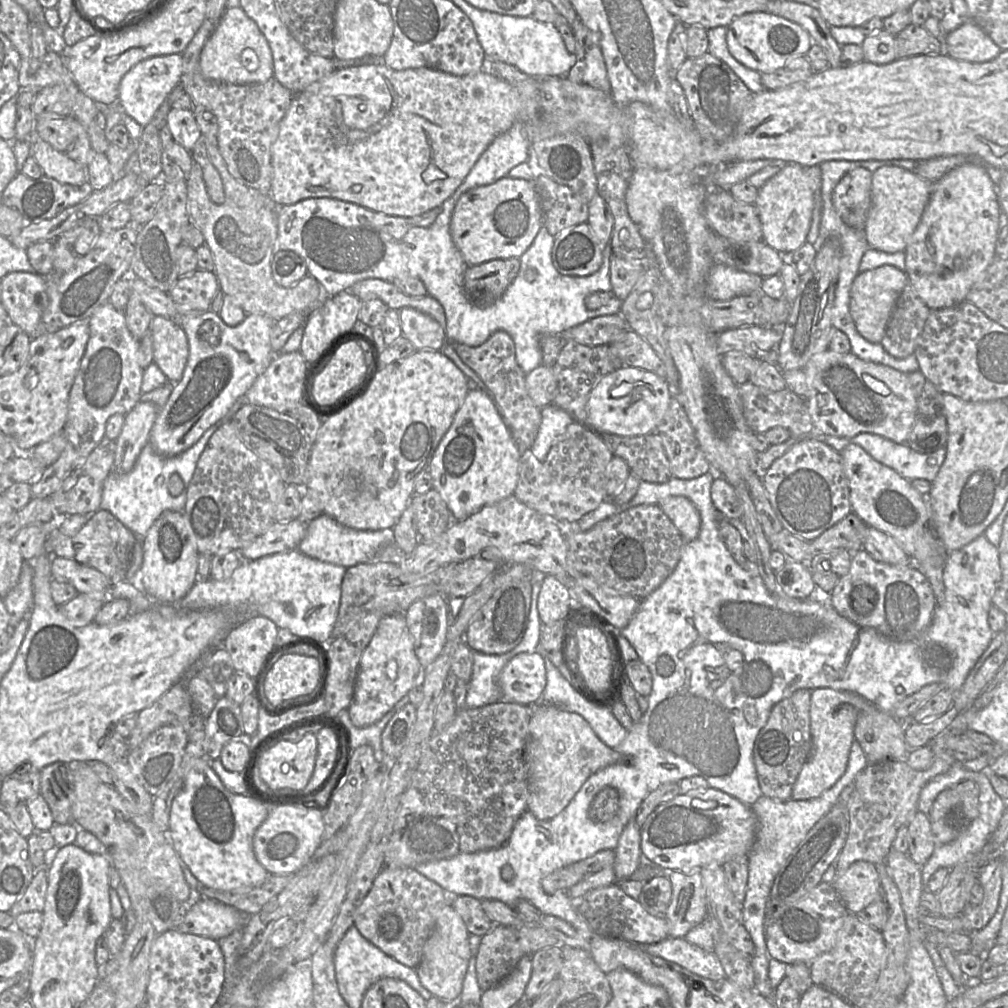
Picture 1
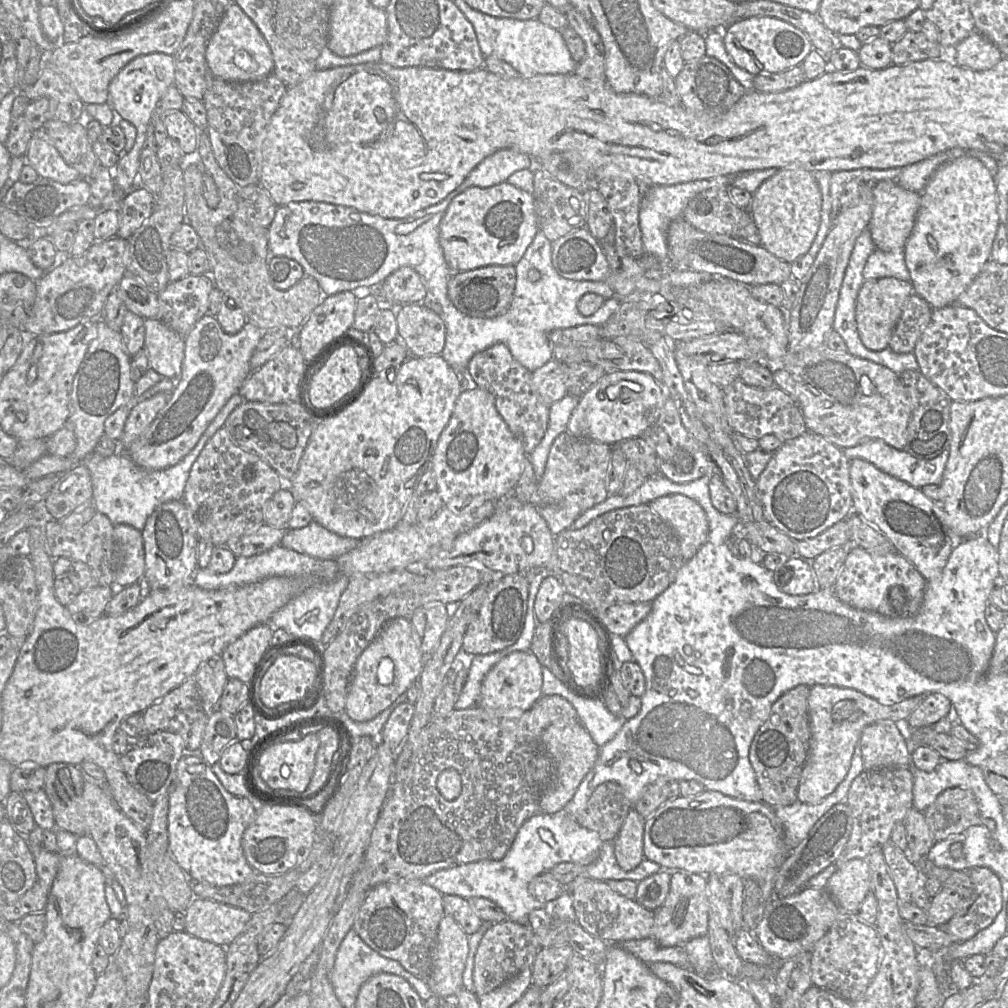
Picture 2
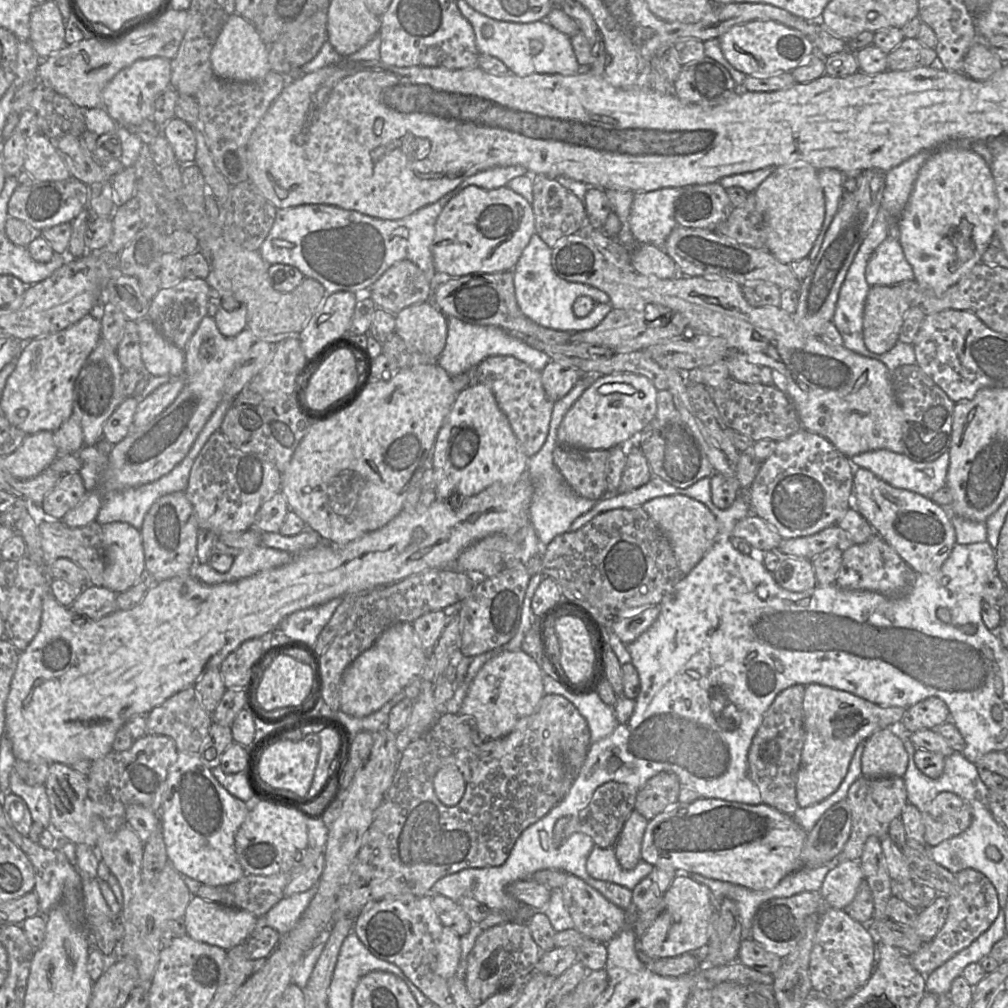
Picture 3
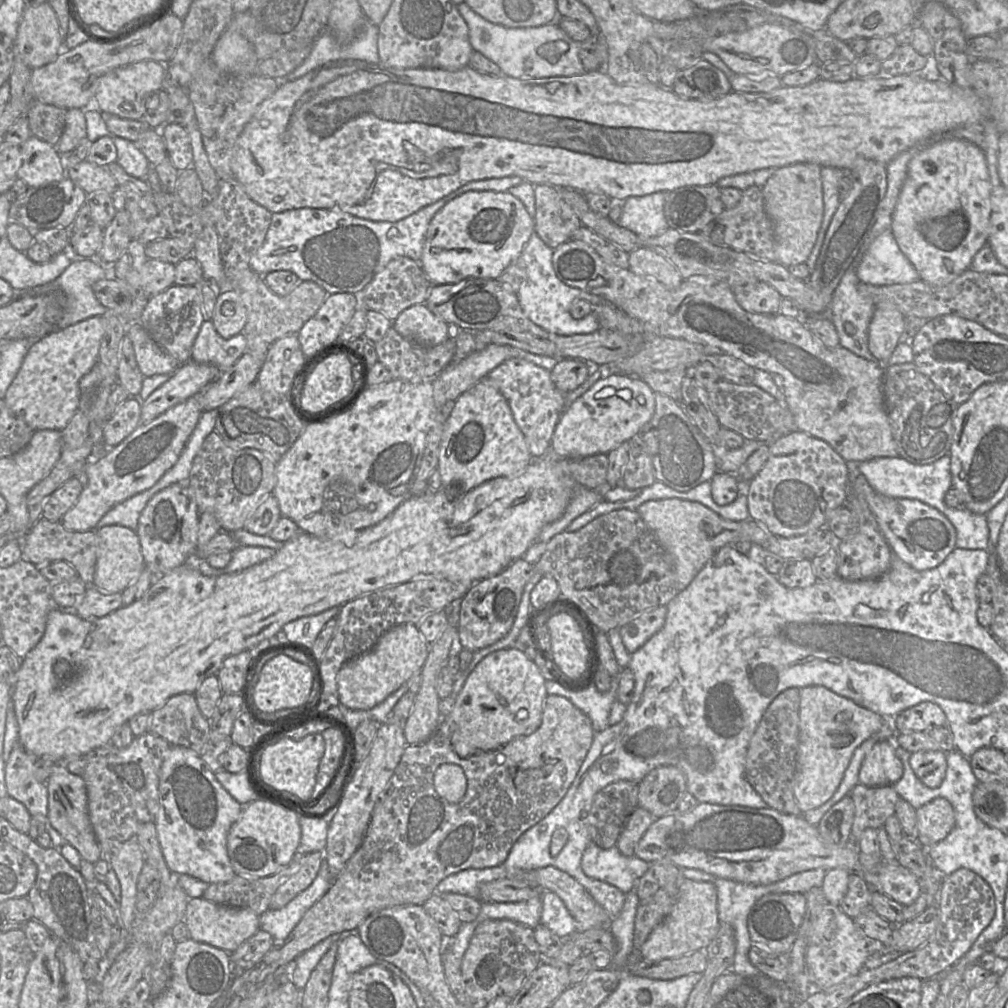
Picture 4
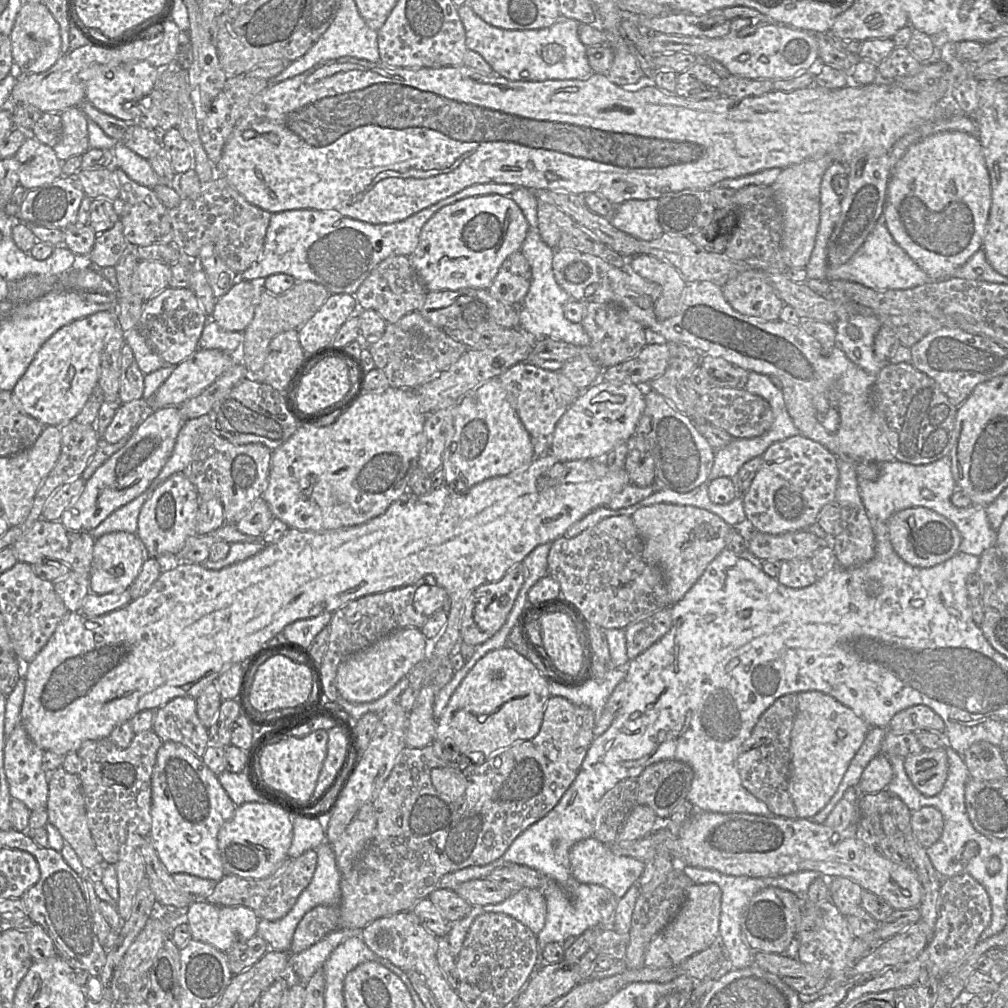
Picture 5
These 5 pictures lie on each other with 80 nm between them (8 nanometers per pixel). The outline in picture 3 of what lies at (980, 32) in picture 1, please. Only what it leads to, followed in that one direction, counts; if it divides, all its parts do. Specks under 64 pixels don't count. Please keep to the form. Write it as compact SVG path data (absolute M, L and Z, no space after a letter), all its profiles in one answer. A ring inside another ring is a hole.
M978 38L964 57L963 72L975 81L985 81L994 75L1004 62Z

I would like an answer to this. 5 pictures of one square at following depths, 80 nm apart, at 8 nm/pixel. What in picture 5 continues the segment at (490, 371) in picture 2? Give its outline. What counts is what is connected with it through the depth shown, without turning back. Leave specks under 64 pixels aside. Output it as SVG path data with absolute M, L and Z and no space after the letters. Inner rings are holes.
M527 362L515 364L500 374L498 379L531 437L535 457L550 453L556 424L578 398L581 390L560 371L545 370Z

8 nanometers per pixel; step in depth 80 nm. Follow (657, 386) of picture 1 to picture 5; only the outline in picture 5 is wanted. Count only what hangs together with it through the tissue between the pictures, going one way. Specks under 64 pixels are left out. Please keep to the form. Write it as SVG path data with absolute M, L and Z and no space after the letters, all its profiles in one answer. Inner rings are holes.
M598 380L580 393L556 424L550 453L561 461L604 459L617 445L626 443L634 435L646 406L644 393L645 386L630 383L613 384Z

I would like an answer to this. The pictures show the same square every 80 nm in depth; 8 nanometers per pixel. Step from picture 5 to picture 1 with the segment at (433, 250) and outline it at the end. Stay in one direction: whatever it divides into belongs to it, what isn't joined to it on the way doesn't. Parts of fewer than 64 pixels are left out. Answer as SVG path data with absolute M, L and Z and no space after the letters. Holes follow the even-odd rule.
M505 176L487 186L462 194L456 202L450 234L467 266L494 259L519 258L542 227L542 214L534 181Z

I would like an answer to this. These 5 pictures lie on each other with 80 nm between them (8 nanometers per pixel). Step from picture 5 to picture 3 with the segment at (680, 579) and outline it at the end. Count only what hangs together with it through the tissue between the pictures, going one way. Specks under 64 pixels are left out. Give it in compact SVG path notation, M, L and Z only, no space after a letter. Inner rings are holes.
M681 494L657 497L641 507L665 533L681 573L687 575L712 547L719 530L716 517L701 502ZM753 513L735 525L732 538L743 539L751 547L764 552L777 550L782 541L782 537L771 524Z

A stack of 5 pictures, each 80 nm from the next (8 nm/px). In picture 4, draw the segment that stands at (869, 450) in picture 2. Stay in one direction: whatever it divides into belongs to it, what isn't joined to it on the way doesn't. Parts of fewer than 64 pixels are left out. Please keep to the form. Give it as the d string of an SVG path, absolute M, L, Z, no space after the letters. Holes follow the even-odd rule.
M946 454L930 464L913 464L901 457L878 457L868 461L863 461L855 465L856 471L861 473L869 485L878 493L892 498L907 498L919 500L923 503L924 498L934 497L933 501L940 504L940 499L943 504L943 499L946 492L952 487L951 472L950 472L950 455Z

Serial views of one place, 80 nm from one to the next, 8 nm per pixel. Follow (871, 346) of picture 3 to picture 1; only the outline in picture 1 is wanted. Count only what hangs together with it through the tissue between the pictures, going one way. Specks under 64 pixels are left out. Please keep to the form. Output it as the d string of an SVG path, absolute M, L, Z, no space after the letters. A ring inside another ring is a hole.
M892 265L859 273L850 290L849 311L858 333L871 343L881 343L892 317L896 302L909 282L904 271Z

